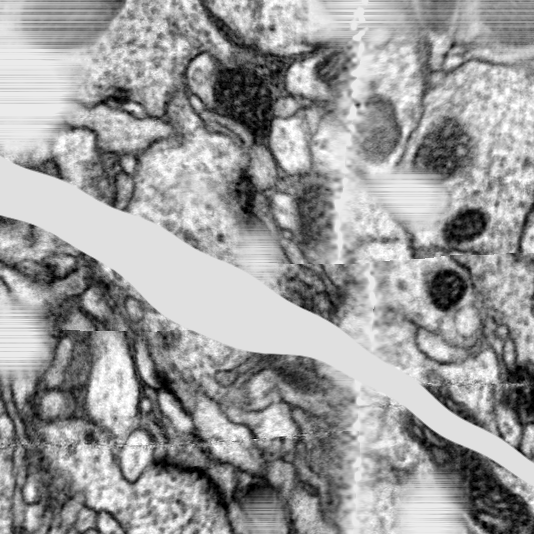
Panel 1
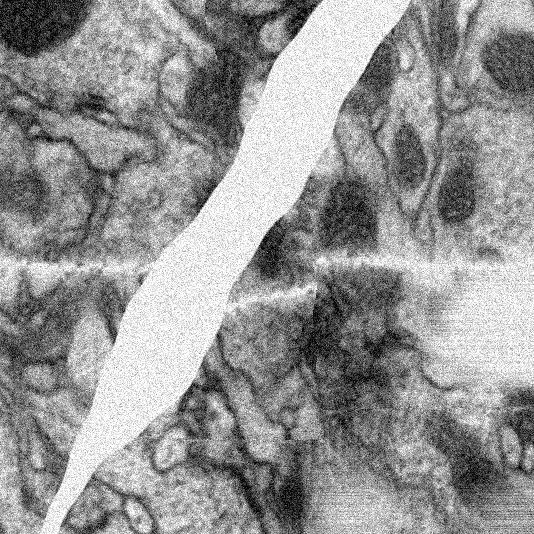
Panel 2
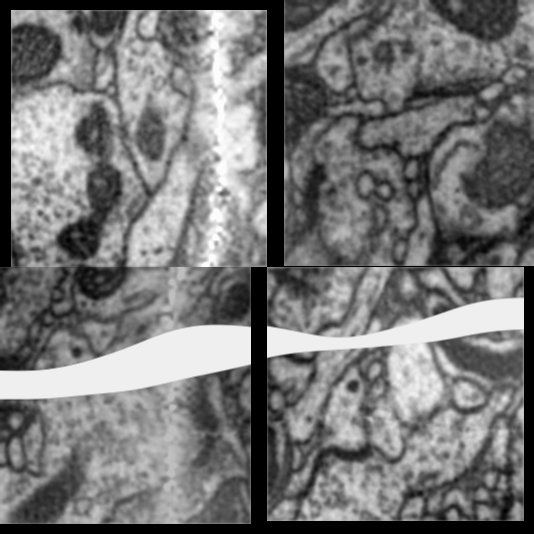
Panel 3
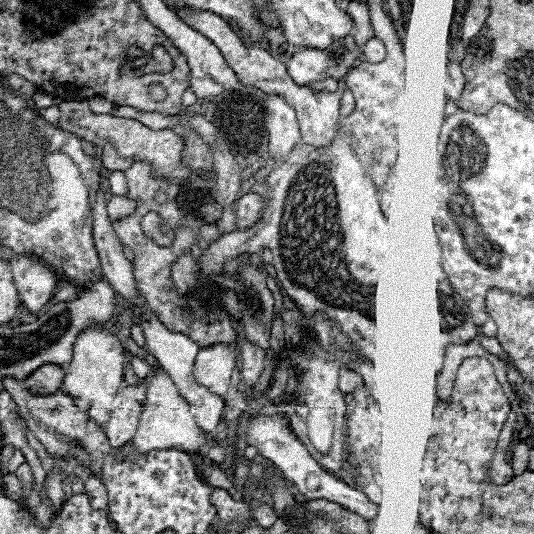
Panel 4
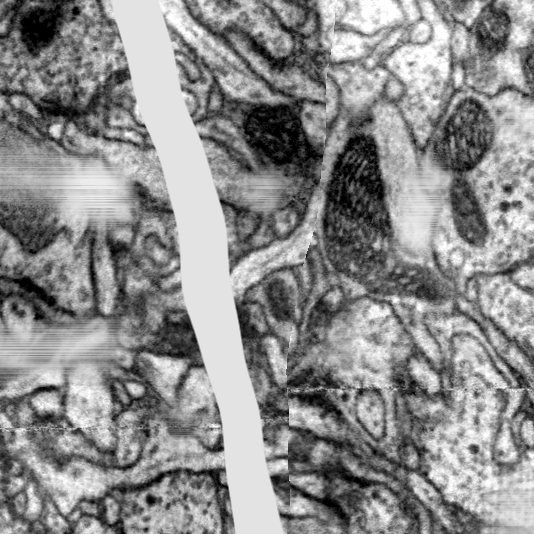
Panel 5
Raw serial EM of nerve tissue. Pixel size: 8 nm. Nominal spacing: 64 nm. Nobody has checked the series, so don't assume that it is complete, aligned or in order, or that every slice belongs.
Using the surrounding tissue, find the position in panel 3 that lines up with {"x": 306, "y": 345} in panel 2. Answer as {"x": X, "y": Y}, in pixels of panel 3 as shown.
{"x": 245, "y": 301}

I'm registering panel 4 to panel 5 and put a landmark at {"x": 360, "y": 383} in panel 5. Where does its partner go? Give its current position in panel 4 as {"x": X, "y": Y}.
{"x": 315, "y": 401}

